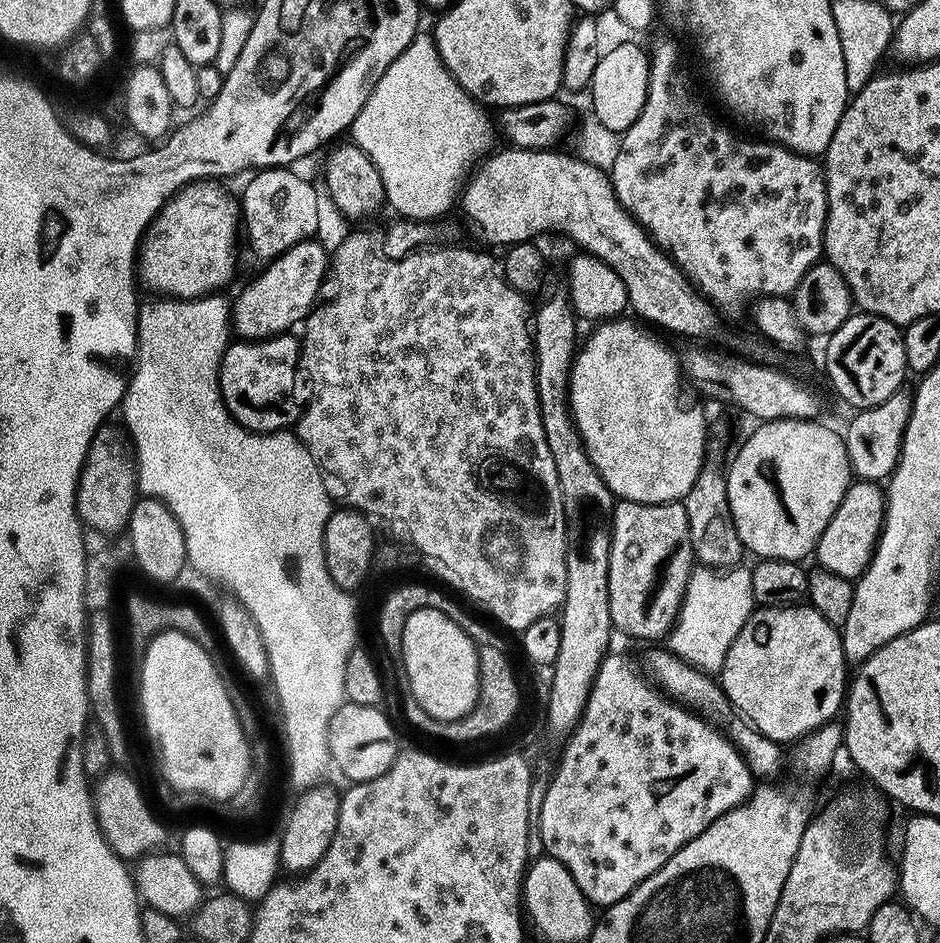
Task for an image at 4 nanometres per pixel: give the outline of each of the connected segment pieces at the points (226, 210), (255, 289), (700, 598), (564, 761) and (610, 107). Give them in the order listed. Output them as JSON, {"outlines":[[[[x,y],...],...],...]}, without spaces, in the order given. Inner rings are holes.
{"outlines":[[[[215,179],[193,180],[191,184],[185,184],[176,195],[167,200],[156,213],[155,220],[152,221],[147,232],[144,233],[140,247],[138,249],[138,280],[141,285],[149,288],[150,293],[159,294],[161,297],[176,297],[178,300],[194,300],[197,297],[207,296],[220,290],[224,283],[236,272],[236,228],[241,227],[241,213],[238,211],[237,201],[232,201],[232,196],[224,188],[219,188]]],[[[316,238],[299,241],[280,256],[273,259],[256,278],[240,292],[237,300],[231,301],[231,331],[242,340],[269,340],[272,336],[285,335],[292,327],[299,325],[321,299],[320,287],[324,284],[324,275],[330,272],[330,252],[319,244]]],[[[695,567],[687,582],[677,620],[668,635],[671,652],[709,674],[720,672],[734,638],[756,608],[751,571],[740,567],[727,570]]],[[[609,651],[596,671],[588,701],[576,729],[567,737],[541,810],[544,851],[572,871],[589,902],[616,904],[681,846],[689,844],[718,817],[752,794],[754,777],[742,754],[711,720],[674,701],[650,682],[628,656]]],[[[616,44],[600,57],[598,66],[594,66],[594,78],[590,85],[592,92],[591,115],[602,122],[603,126],[622,134],[642,114],[642,106],[646,106],[646,94],[650,86],[650,56],[636,44]]]]}

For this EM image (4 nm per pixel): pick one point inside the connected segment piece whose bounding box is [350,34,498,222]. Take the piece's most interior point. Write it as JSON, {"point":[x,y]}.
{"point":[425,132]}

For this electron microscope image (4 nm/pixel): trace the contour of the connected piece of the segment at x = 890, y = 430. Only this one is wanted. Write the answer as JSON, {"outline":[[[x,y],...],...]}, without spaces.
{"outline":[[[899,390],[884,402],[857,411],[853,415],[854,418],[849,422],[848,429],[843,429],[842,432],[848,465],[852,468],[853,477],[873,482],[887,481],[892,471],[896,469],[911,409],[911,395],[907,391]]]}

